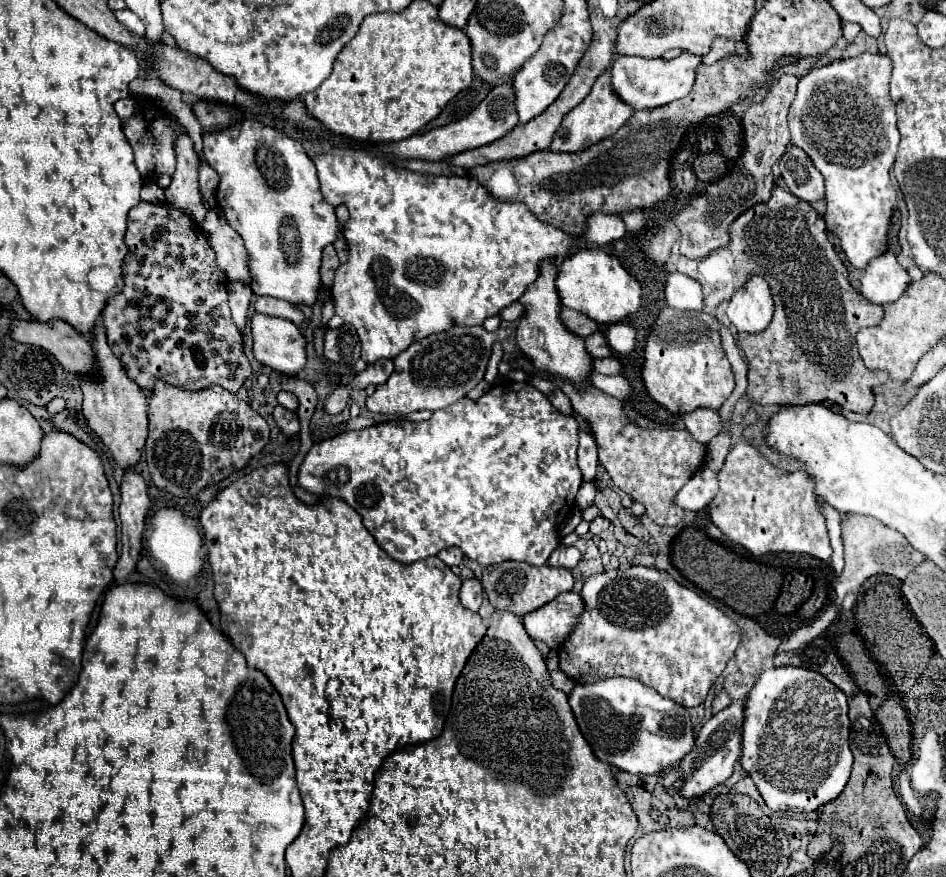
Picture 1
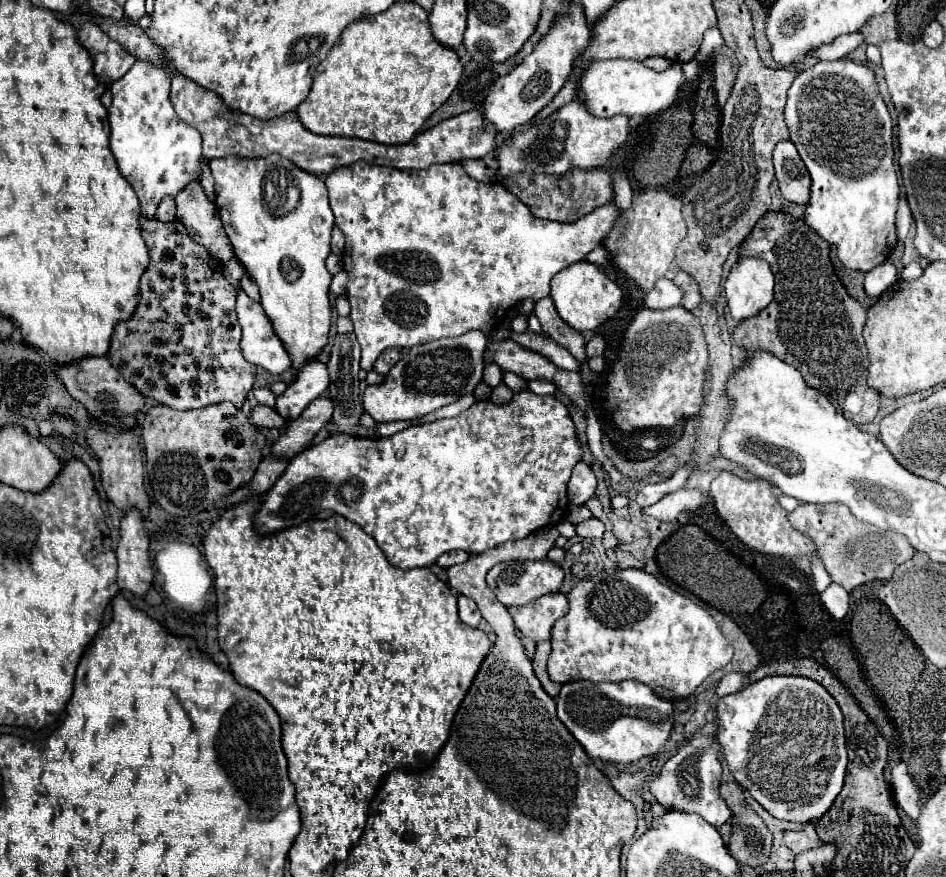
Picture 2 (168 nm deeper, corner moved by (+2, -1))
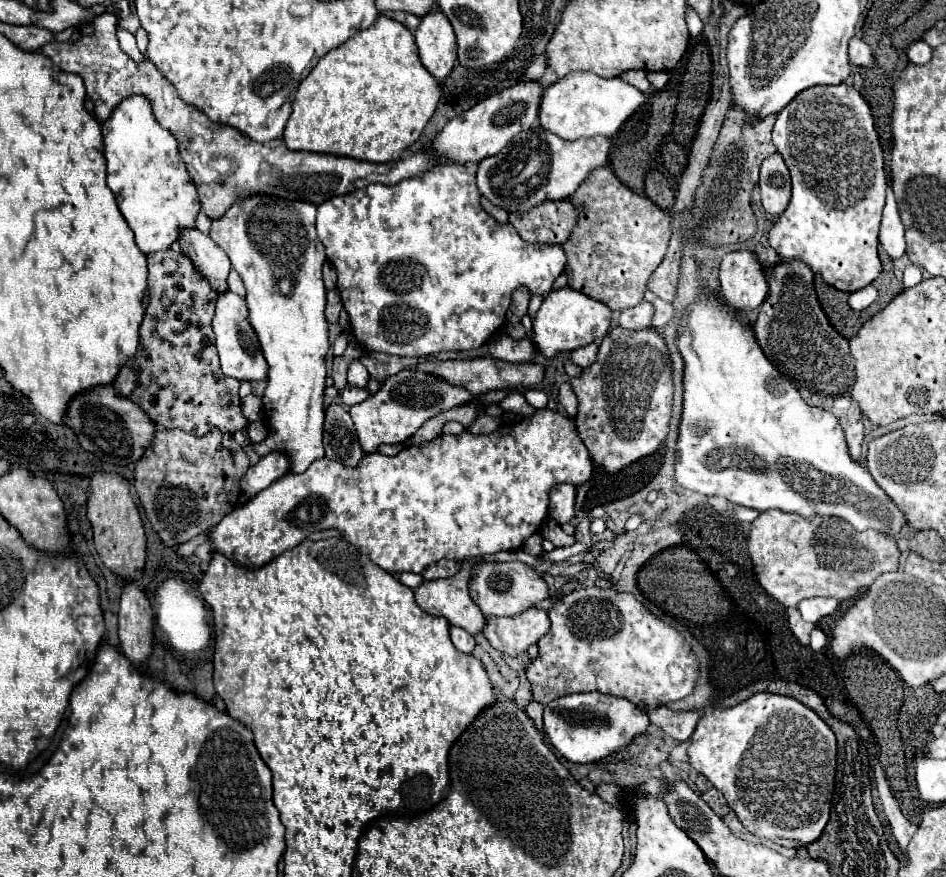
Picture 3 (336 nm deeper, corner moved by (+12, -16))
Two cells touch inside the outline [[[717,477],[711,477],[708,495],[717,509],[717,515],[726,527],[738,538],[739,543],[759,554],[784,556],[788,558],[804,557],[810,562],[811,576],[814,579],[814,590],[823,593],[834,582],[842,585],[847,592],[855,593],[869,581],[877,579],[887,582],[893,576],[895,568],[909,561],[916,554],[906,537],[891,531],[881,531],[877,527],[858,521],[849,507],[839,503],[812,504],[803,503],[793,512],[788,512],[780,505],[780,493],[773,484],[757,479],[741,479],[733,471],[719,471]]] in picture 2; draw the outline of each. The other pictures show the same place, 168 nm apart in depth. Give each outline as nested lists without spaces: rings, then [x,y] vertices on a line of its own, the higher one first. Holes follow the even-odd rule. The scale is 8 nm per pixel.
[[[719,471],[717,477],[711,477],[708,495],[717,509],[717,515],[726,527],[738,538],[739,543],[759,554],[784,556],[788,558],[804,557],[810,562],[814,590],[823,593],[832,583],[827,574],[823,560],[811,537],[795,530],[789,522],[789,512],[780,505],[780,493],[773,484],[757,479],[741,479],[733,471]]]
[[[803,503],[788,515],[790,524],[813,539],[818,556],[823,560],[825,570],[832,582],[842,585],[847,592],[855,593],[869,581],[877,579],[887,582],[895,568],[909,561],[916,554],[906,537],[891,531],[881,531],[877,527],[858,521],[849,507],[839,503]]]

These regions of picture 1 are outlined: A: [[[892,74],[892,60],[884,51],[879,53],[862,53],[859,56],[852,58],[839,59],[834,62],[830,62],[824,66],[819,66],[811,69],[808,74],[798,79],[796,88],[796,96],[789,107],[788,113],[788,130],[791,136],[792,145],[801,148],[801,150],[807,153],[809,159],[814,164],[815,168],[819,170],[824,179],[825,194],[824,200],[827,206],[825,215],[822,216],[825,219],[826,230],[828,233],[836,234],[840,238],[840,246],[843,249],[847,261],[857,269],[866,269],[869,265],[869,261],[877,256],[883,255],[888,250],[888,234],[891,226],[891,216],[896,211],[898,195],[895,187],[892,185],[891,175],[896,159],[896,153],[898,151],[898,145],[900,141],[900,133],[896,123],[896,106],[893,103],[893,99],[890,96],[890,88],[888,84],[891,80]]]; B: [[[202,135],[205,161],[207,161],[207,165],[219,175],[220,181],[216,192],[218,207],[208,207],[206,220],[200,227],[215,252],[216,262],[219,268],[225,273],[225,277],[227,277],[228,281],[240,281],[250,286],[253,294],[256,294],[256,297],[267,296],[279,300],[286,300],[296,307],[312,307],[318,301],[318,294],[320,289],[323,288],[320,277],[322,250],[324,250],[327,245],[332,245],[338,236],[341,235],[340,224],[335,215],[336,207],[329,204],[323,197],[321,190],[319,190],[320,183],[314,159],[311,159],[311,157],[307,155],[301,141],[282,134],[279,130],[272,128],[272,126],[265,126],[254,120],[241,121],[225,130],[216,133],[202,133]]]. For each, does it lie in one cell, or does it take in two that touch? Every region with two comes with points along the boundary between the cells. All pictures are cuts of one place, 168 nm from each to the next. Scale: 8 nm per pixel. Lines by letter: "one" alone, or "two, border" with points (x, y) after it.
A: one
B: two, border (218, 207), (226, 223), (242, 240), (247, 254), (246, 265), (252, 283), (249, 285)

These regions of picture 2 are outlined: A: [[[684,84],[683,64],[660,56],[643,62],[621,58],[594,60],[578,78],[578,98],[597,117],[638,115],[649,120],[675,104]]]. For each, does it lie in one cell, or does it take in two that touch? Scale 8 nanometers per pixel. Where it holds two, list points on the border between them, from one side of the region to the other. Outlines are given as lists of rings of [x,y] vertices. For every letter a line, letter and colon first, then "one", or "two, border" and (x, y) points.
A: two, border (671, 61), (662, 70), (655, 70), (641, 62)

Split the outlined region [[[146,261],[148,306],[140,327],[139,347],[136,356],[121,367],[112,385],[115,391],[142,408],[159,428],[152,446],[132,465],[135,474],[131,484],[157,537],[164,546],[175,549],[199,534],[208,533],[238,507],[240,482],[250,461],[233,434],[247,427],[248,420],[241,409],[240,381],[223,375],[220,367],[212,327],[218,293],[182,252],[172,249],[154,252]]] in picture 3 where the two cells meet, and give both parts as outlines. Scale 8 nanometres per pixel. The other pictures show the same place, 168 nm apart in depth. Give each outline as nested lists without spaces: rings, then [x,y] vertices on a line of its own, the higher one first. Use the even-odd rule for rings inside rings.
[[[172,249],[154,252],[146,261],[148,306],[140,327],[140,343],[136,356],[121,367],[113,381],[115,391],[142,408],[158,428],[183,430],[195,436],[205,436],[212,429],[231,435],[242,431],[248,420],[241,409],[240,381],[223,375],[215,345],[212,319],[218,293],[182,252]]]
[[[178,429],[156,430],[152,446],[145,451],[141,460],[132,465],[135,474],[131,484],[137,491],[145,517],[164,546],[175,549],[199,537],[199,534],[208,533],[228,512],[238,507],[241,499],[240,482],[250,467],[250,461],[237,443],[233,435],[218,429],[210,430],[205,436],[195,436]]]

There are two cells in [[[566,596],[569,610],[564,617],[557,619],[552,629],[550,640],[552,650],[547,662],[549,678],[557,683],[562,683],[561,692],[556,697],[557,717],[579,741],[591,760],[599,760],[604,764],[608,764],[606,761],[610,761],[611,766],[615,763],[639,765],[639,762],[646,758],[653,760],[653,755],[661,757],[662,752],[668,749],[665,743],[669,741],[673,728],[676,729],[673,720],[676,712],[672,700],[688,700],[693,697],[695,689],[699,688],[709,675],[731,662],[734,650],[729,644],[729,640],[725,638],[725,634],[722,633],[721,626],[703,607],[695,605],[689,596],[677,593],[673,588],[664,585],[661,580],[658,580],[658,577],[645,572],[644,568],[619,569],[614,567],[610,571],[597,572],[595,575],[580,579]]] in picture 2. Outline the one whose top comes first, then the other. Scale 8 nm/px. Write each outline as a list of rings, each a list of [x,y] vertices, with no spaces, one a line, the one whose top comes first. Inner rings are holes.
[[[614,567],[610,571],[597,572],[595,575],[580,579],[566,596],[569,602],[569,610],[564,617],[557,619],[552,629],[550,640],[552,650],[547,662],[549,678],[557,683],[564,684],[582,680],[593,681],[593,683],[635,680],[649,686],[655,694],[666,699],[666,701],[688,700],[693,697],[695,689],[699,688],[709,675],[717,671],[717,669],[721,669],[721,667],[726,667],[734,655],[733,647],[729,644],[729,640],[725,638],[725,634],[722,633],[718,621],[715,621],[703,607],[695,605],[689,599],[689,596],[677,593],[673,588],[671,589],[671,587],[664,585],[661,580],[658,580],[658,577],[654,577],[652,573],[645,572],[644,568],[619,569]]]
[[[582,680],[562,684],[561,692],[556,697],[557,717],[566,729],[579,741],[591,760],[599,760],[609,765],[622,763],[629,765],[638,764],[642,760],[654,759],[653,755],[661,757],[663,751],[668,749],[665,743],[669,741],[673,728],[676,729],[674,718],[676,715],[673,702],[666,701],[655,694],[649,686],[640,681],[625,680],[621,682],[601,682]]]

